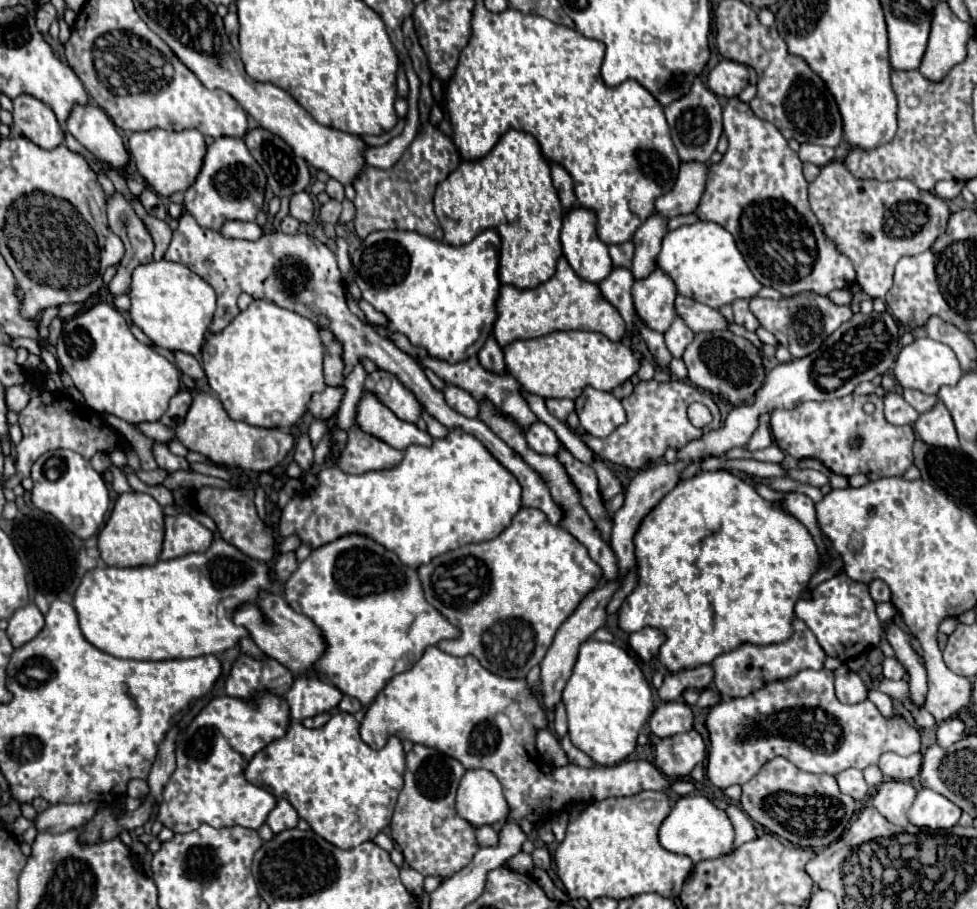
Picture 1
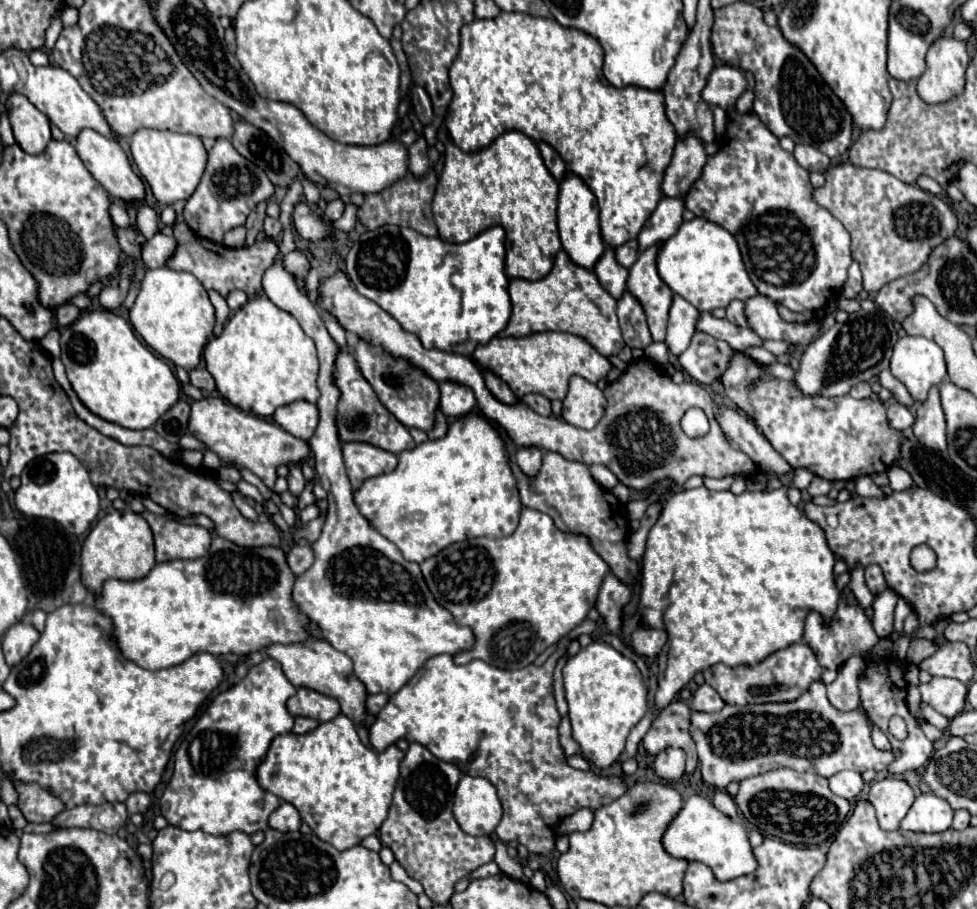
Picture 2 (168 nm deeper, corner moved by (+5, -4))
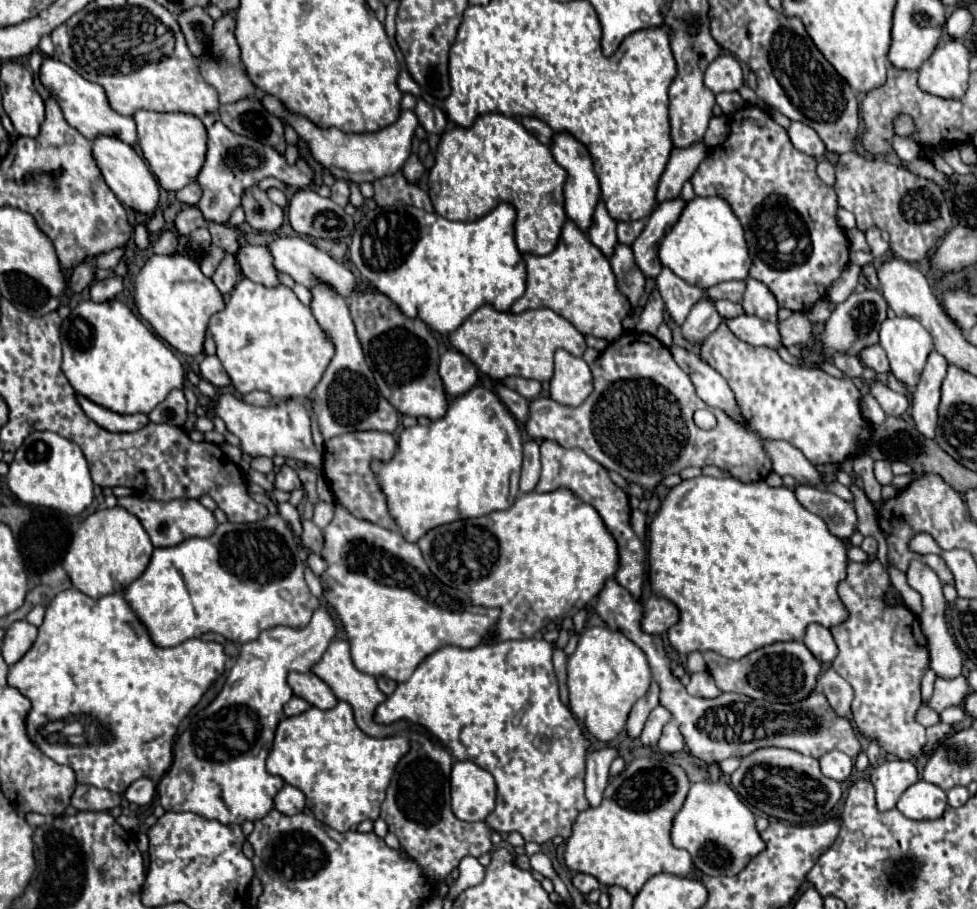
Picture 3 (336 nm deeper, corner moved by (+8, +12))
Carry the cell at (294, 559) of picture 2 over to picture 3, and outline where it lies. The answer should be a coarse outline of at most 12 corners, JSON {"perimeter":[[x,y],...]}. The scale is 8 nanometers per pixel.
{"perimeter":[[302,520],[304,544],[320,552],[322,530],[312,520]]}

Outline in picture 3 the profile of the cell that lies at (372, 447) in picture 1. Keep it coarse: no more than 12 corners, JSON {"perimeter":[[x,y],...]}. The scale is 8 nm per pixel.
{"perimeter":[[350,432],[324,444],[324,478],[352,516],[398,530],[370,468],[392,434]]}

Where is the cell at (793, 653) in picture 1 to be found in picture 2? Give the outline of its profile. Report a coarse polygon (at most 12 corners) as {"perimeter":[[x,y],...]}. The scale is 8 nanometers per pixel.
{"perimeter":[[805,642],[703,672],[727,704],[795,700],[823,668]]}

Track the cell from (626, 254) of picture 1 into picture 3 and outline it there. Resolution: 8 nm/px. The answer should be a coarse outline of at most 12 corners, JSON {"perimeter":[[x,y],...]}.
{"perimeter":[[618,222],[618,242],[632,244],[644,222]]}

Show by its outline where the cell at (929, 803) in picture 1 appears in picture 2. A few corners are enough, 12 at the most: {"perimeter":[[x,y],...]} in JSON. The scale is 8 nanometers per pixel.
{"perimeter":[[919,794],[901,830],[945,832],[953,808],[933,794]]}

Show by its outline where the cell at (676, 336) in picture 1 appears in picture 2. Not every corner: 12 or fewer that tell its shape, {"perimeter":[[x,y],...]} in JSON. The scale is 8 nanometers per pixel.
{"perimeter":[[673,296],[665,344],[679,356],[687,350],[699,310]]}

